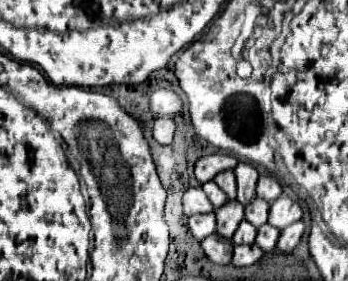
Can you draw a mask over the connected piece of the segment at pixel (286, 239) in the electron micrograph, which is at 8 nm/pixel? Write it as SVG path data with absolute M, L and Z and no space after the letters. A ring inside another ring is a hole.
M298 220L298 222L290 224L288 228L284 228L282 234L280 234L280 240L278 240L278 244L276 244L276 248L282 250L282 252L290 252L290 250L294 250L294 248L298 246L302 234L304 234L304 228L306 228L306 226L304 226L302 220Z

